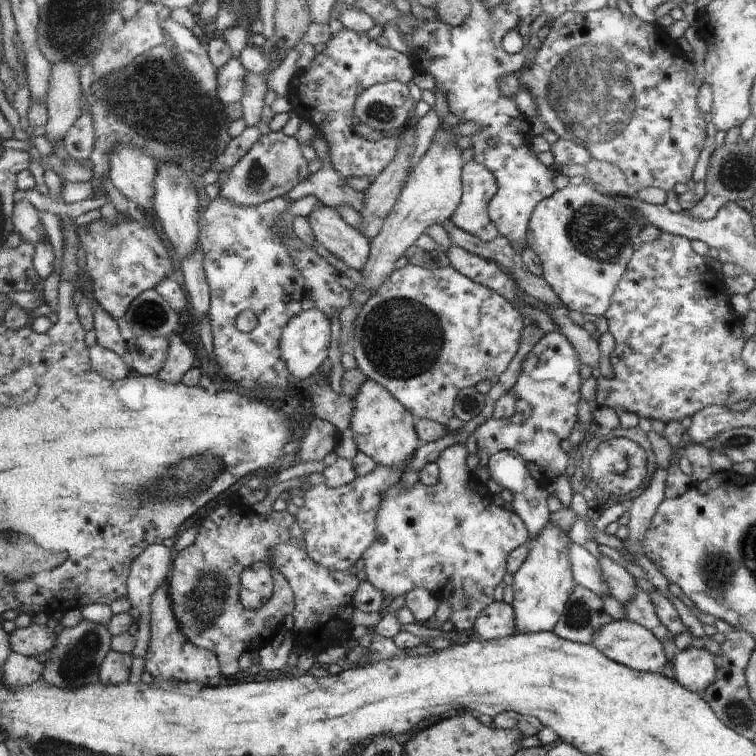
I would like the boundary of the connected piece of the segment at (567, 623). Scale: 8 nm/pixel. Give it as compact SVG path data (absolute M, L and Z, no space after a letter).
M576 582L565 612L554 631L561 638L591 645L595 632L611 624L611 620L611 616L603 610L601 597Z

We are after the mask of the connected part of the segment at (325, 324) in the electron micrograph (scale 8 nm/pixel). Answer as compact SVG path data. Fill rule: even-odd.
M315 309L303 310L301 314L294 316L283 330L281 341L283 358L287 363L287 370L291 376L299 382L310 382L323 364L329 358L331 348L331 322L323 311Z

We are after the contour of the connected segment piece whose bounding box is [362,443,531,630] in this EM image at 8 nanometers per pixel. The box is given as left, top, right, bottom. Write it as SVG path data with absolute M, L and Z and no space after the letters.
M458 443L447 447L436 460L440 468L439 482L435 486L425 486L421 483L413 484L413 486L407 486L405 482L399 482L391 486L386 493L383 494L381 506L379 506L379 512L377 517L378 537L375 538L375 542L371 544L371 548L366 550L366 553L362 556L362 566L366 572L367 580L371 581L371 584L375 585L377 590L381 590L385 594L387 601L397 598L397 596L404 596L408 592L415 590L415 588L422 588L430 590L434 593L439 600L445 600L451 605L452 615L449 620L459 630L469 630L474 628L475 621L478 620L479 614L491 606L495 602L495 588L503 582L503 576L507 574L507 566L510 554L514 552L516 548L520 546L529 545L531 540L531 534L529 528L521 516L519 516L514 510L502 509L501 506L497 506L493 502L493 494L489 492L485 484L479 481L475 474L468 467L469 455L471 449L468 443Z

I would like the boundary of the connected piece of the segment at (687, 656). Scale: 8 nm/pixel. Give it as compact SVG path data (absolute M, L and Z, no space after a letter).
M689 647L679 650L669 660L673 668L673 679L691 692L702 692L715 680L713 654L707 649Z

